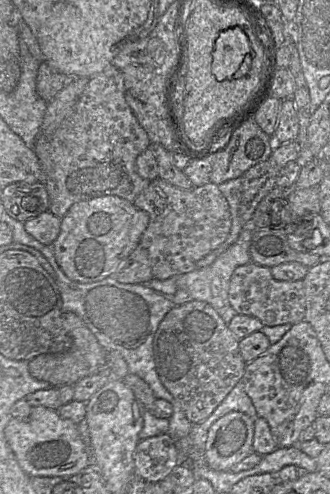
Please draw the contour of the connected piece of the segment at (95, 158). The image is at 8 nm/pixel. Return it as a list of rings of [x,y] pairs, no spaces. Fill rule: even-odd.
[[[113,65],[107,66],[102,72],[91,76],[88,80],[87,86],[76,103],[72,113],[63,120],[60,126],[52,134],[40,134],[35,142],[34,152],[40,162],[43,171],[43,183],[46,186],[49,196],[49,211],[56,217],[62,219],[70,207],[75,203],[90,200],[97,197],[113,195],[133,202],[136,197],[150,184],[150,180],[143,179],[138,173],[136,168],[137,157],[150,146],[150,140],[146,131],[139,124],[135,115],[125,99],[125,85],[122,73]]]

